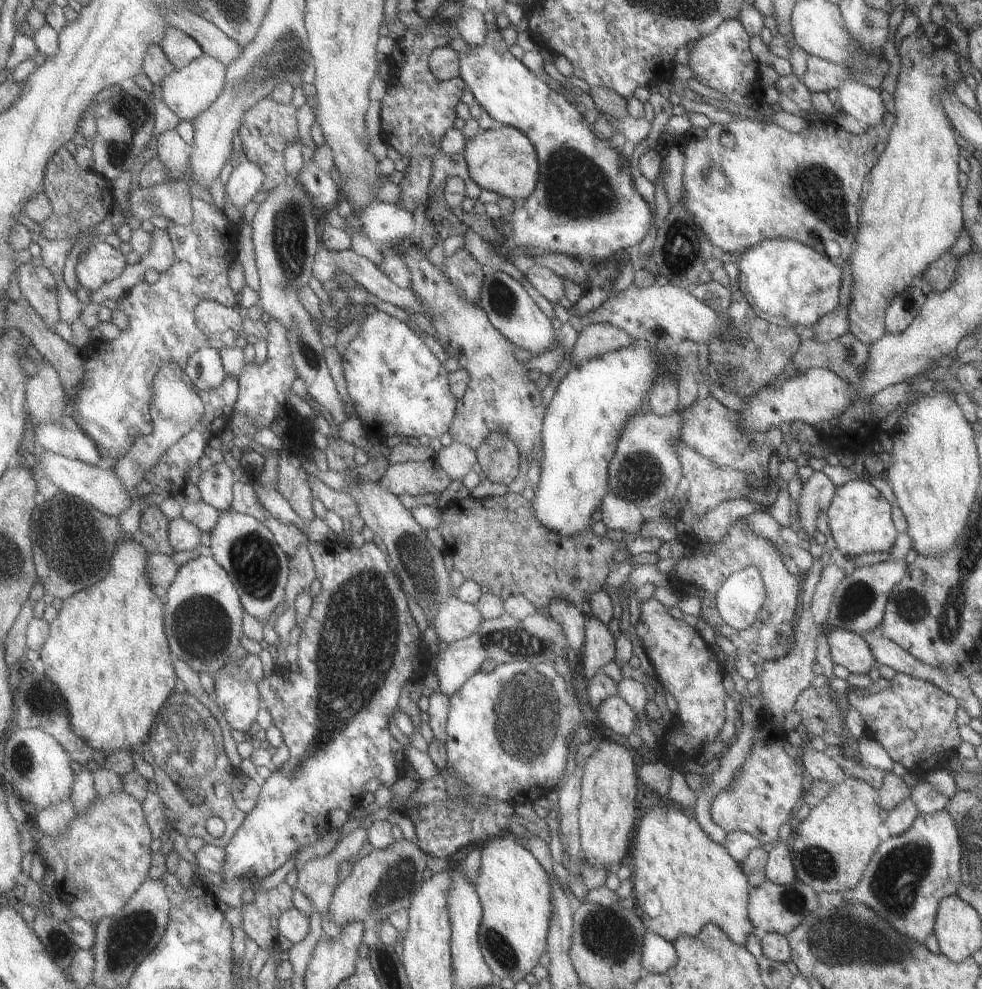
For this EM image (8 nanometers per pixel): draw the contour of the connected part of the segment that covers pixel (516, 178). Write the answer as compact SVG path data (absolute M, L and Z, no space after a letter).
M505 125L484 130L469 140L465 154L471 178L481 189L496 192L519 203L529 199L536 191L540 168L537 148L522 130Z

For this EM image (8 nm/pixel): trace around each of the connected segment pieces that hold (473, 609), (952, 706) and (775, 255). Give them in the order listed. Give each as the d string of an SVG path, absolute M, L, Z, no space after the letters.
M452 596L432 608L432 619L430 625L436 630L439 642L450 646L473 636L485 618L481 616L481 610L476 604L466 603L457 596Z
M897 673L889 682L888 688L880 689L876 694L860 696L856 692L850 692L846 698L848 709L858 711L866 723L865 736L884 748L892 762L900 763L912 775L923 777L930 771L946 768L948 759L962 742L958 733L959 725L956 724L956 712L959 710L958 702L931 683L914 678L910 674Z
M768 238L740 252L736 263L741 273L738 274L740 292L744 294L754 313L771 324L782 327L792 326L801 332L809 326L815 326L826 314L838 307L842 286L842 266L834 264L832 259L817 252L812 246L790 238Z

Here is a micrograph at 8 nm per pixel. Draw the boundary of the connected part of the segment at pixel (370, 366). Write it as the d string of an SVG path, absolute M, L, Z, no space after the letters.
M376 310L365 317L356 338L350 342L346 353L343 356L343 369L347 381L348 394L350 394L354 406L356 406L356 410L358 410L362 425L366 428L368 436L378 438L380 443L391 443L407 437L419 439L422 436L427 436L430 439L439 439L450 431L452 424L454 424L454 420L456 420L456 416L458 415L458 404L460 404L460 402L458 398L454 396L453 385L450 384L451 373L444 368L442 360L430 350L430 346L426 344L425 340L422 339L422 336L416 334L415 329L412 330L406 322L401 322L398 318L394 318L394 316L390 316L390 314L382 312L382 310Z

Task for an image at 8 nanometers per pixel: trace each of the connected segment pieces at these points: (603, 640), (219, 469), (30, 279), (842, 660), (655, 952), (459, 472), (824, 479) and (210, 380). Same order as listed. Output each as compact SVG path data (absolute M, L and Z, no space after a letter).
M594 616L586 617L585 640L580 655L580 664L588 679L603 671L609 662L616 662L615 638L606 624Z
M225 460L204 471L198 480L203 501L220 511L233 510L234 486L237 484L233 471Z
M29 263L19 268L17 279L30 304L38 310L46 324L56 330L62 318L54 272L46 267L36 267Z
M832 628L828 629L826 639L835 665L842 665L853 674L869 674L876 660L860 634Z
M644 924L644 938L642 938L642 948L640 948L640 964L643 972L666 973L670 966L676 964L677 954L672 943L666 938L662 938L648 930Z
M452 443L444 447L435 455L436 466L446 472L452 480L463 479L473 470L476 460L476 452L468 444Z
M822 471L814 472L806 482L802 482L800 534L810 543L817 530L818 514L828 508L836 490L837 487Z
M207 347L193 357L186 371L186 377L198 389L210 391L226 382L228 372L224 370L220 350Z

